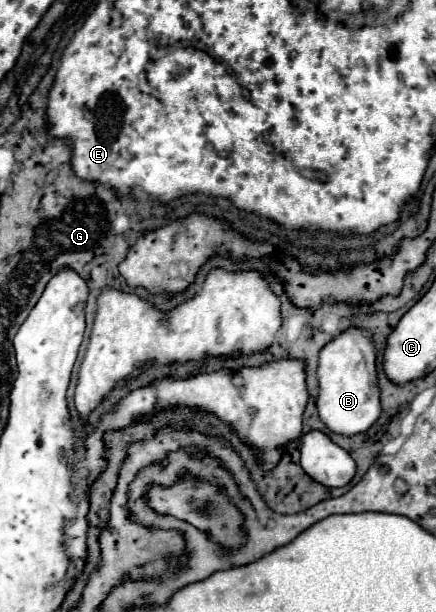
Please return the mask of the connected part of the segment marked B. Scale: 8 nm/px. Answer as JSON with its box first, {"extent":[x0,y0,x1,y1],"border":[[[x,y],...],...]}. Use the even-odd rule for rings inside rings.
{"extent":[317,327,381,435],"border":[[[349,327],[337,337],[333,337],[319,353],[319,397],[317,397],[317,411],[321,421],[333,431],[341,435],[357,435],[367,431],[381,415],[381,391],[377,383],[377,363],[375,363],[375,341],[371,341],[371,333],[361,327]]]}

